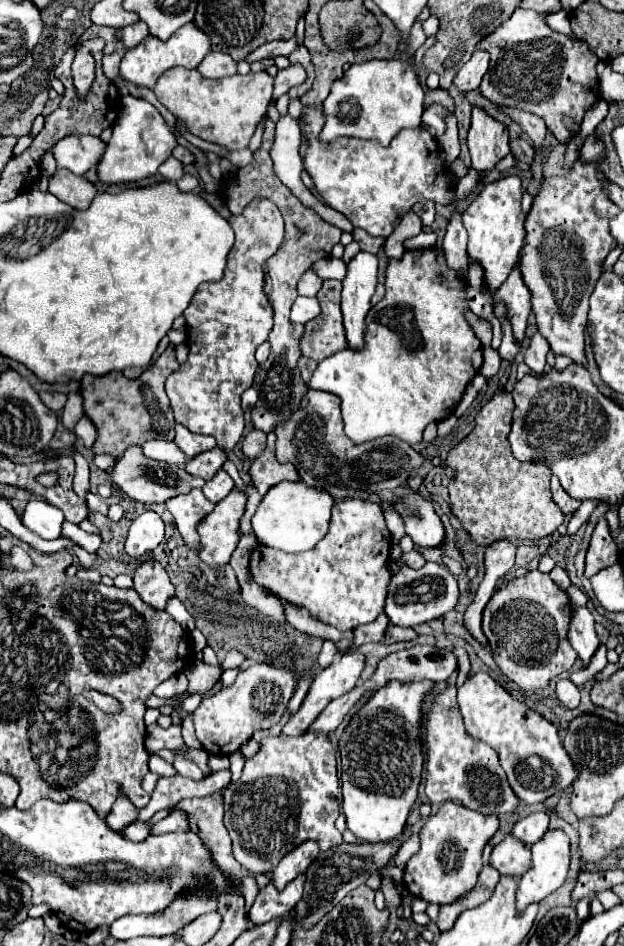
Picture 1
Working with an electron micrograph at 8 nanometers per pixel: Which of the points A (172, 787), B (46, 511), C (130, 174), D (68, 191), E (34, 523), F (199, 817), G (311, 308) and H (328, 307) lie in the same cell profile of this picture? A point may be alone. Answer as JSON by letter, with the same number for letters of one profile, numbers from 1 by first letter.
{"A":1,"B":2,"C":3,"D":4,"E":2,"F":5,"G":6,"H":7}

